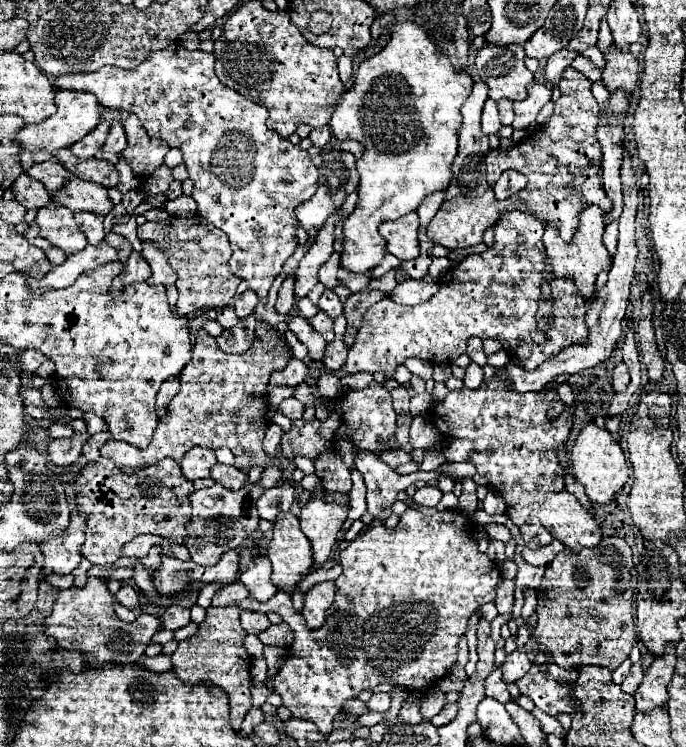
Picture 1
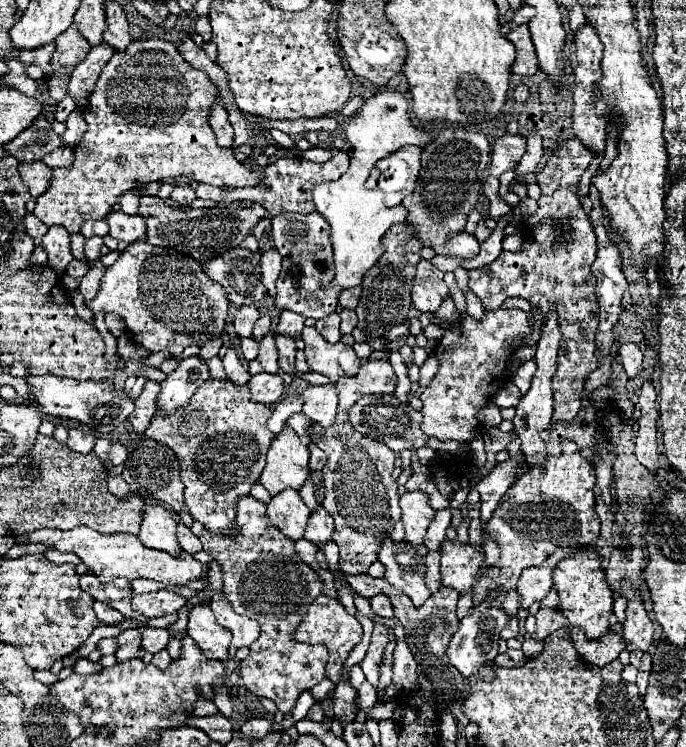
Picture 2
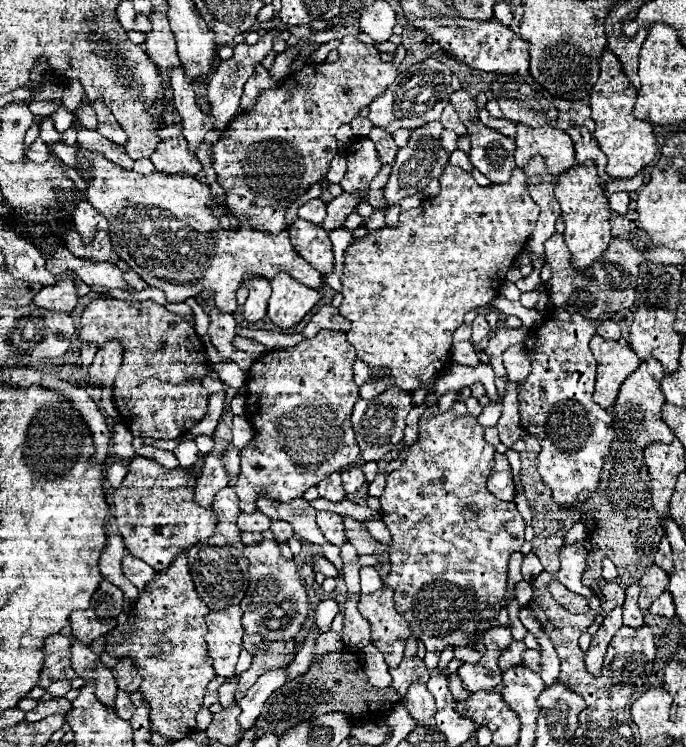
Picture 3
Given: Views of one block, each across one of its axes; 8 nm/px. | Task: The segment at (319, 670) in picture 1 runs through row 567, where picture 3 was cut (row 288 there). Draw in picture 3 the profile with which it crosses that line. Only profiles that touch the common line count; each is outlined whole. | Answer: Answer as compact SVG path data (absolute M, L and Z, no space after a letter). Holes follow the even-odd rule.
M534 156L528 162L528 166L514 168L508 182L504 182L504 184L490 184L490 186L478 186L476 180L472 178L472 174L464 172L458 166L446 164L444 172L440 176L440 194L438 196L426 198L426 202L422 202L414 210L400 212L400 222L398 222L398 226L394 230L392 228L382 228L382 230L378 230L374 234L366 234L366 238L360 238L360 240L352 242L346 248L346 252L344 252L344 258L346 258L344 260L344 276L342 276L342 296L344 296L344 300L342 300L340 308L338 308L352 322L352 328L348 330L346 336L352 342L352 346L356 348L360 360L364 360L370 366L382 366L382 368L388 370L388 376L394 376L394 388L410 392L410 390L418 390L418 388L422 388L426 384L432 384L430 392L434 390L434 384L436 384L438 376L448 368L446 364L448 364L448 356L450 356L450 348L452 348L452 332L464 322L464 314L466 312L470 312L470 310L474 310L478 306L486 306L498 294L498 288L500 288L508 268L512 266L514 256L518 256L522 252L530 232L536 226L538 204L532 202L526 182L530 178L534 178L534 176L542 176L542 172L546 172L546 164L544 164L544 160L540 156Z

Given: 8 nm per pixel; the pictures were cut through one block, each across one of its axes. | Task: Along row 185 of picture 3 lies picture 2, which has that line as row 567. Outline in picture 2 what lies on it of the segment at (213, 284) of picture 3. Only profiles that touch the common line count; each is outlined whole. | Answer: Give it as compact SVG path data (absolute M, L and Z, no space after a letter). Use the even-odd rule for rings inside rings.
M76 526L74 530L52 530L52 528L40 528L34 532L28 532L26 538L34 544L48 544L56 550L62 552L74 552L78 554L78 558L84 562L84 566L102 576L102 582L110 582L118 576L124 578L152 578L164 584L180 584L184 586L188 580L198 580L202 576L202 572L206 572L206 568L194 560L190 554L182 554L180 558L162 552L162 550L154 550L154 548L146 548L142 542L138 542L138 538L134 534L100 534L92 528L86 526Z

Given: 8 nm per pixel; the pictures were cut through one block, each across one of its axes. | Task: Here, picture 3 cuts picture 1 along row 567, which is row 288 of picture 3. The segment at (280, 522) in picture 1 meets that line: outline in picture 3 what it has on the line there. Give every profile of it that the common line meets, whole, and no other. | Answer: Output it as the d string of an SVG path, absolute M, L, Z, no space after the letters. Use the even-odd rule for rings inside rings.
M286 272L272 278L272 296L268 302L268 318L280 328L296 326L322 298L314 288L304 286Z

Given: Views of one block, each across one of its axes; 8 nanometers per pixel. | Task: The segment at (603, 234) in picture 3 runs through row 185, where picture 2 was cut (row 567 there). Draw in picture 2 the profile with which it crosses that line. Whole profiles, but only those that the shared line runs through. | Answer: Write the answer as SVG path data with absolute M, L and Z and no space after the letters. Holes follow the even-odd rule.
M576 552L574 556L562 560L554 568L554 588L558 590L560 604L558 608L568 618L572 626L578 626L586 632L588 640L596 640L610 630L610 616L612 616L612 590L604 578L602 558L596 552Z

